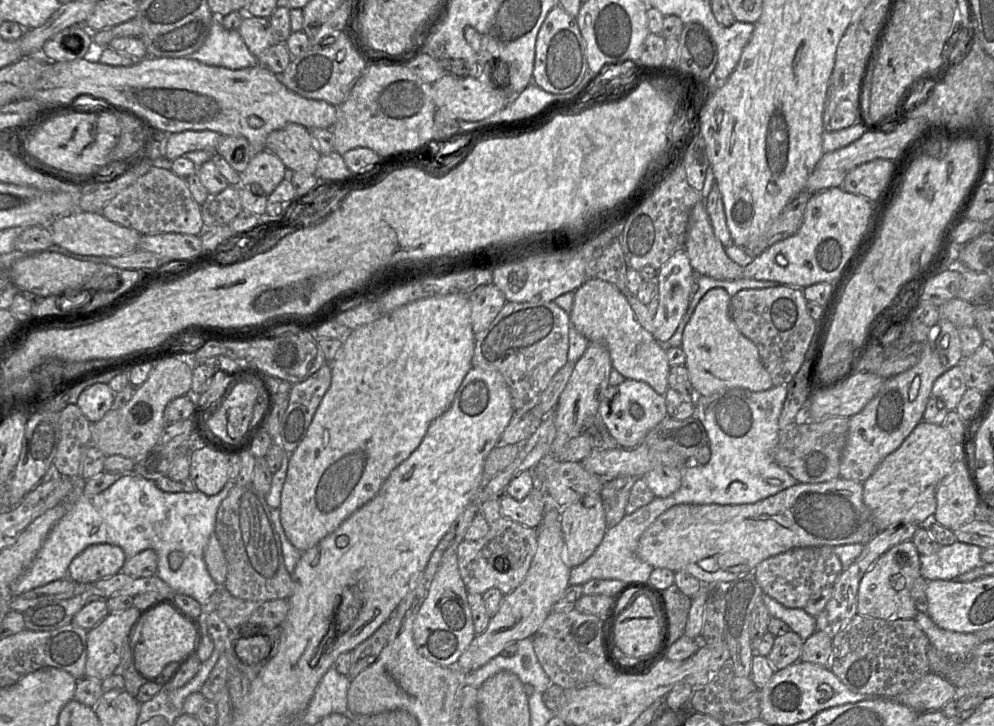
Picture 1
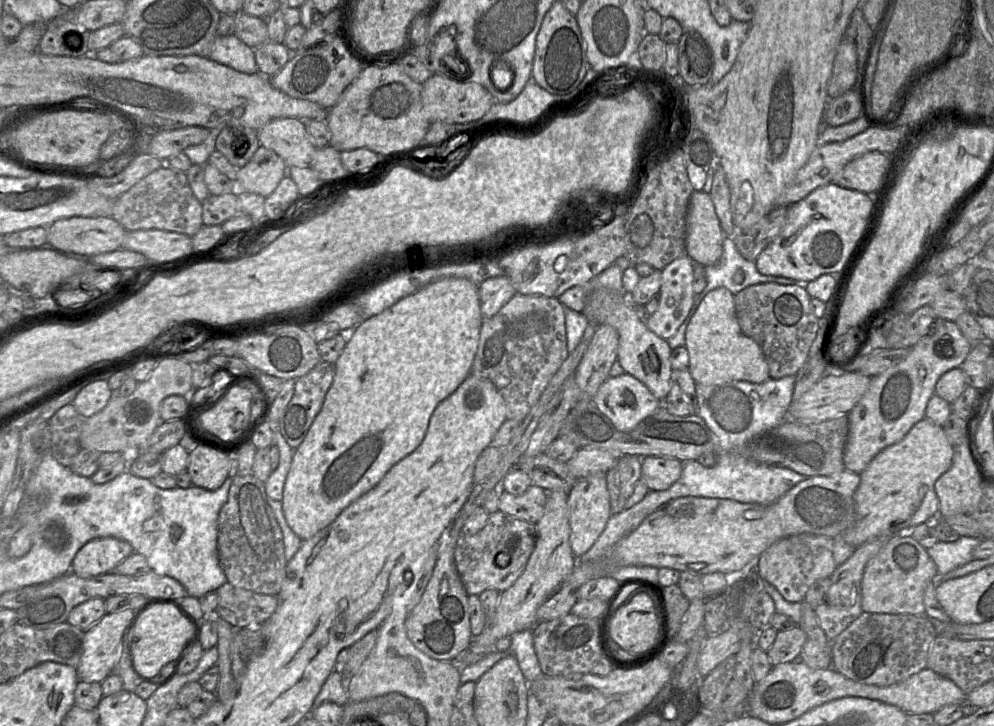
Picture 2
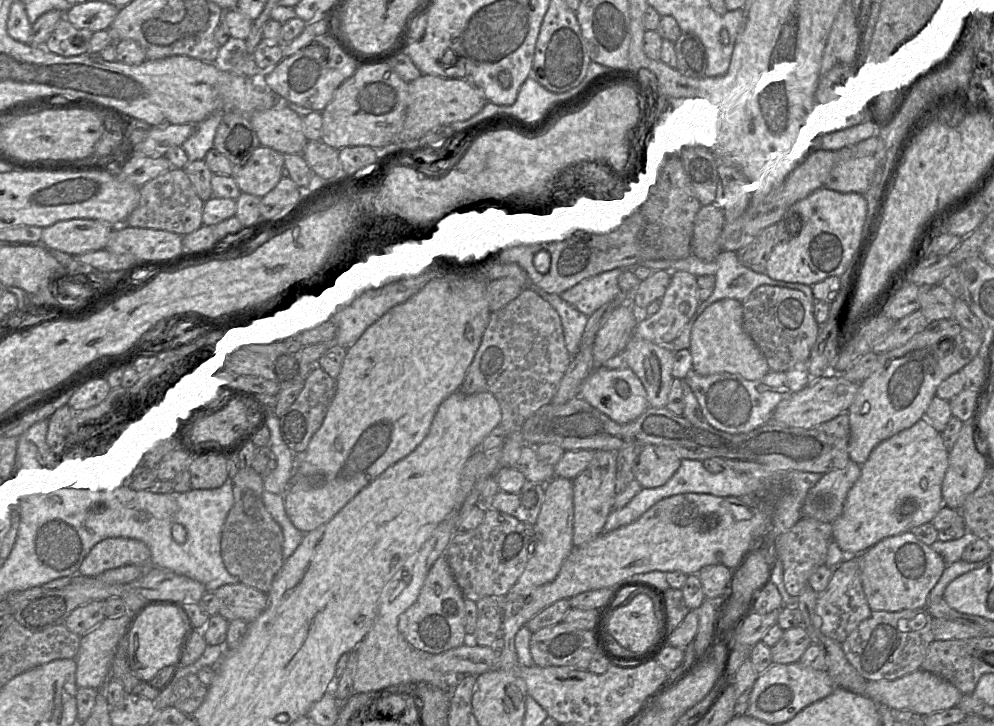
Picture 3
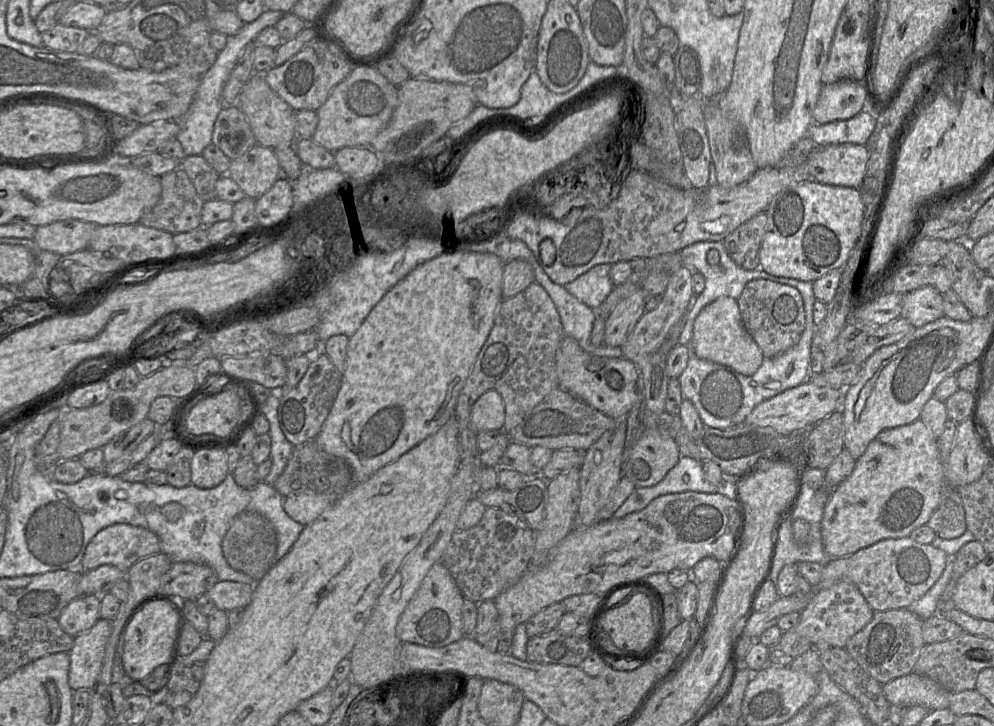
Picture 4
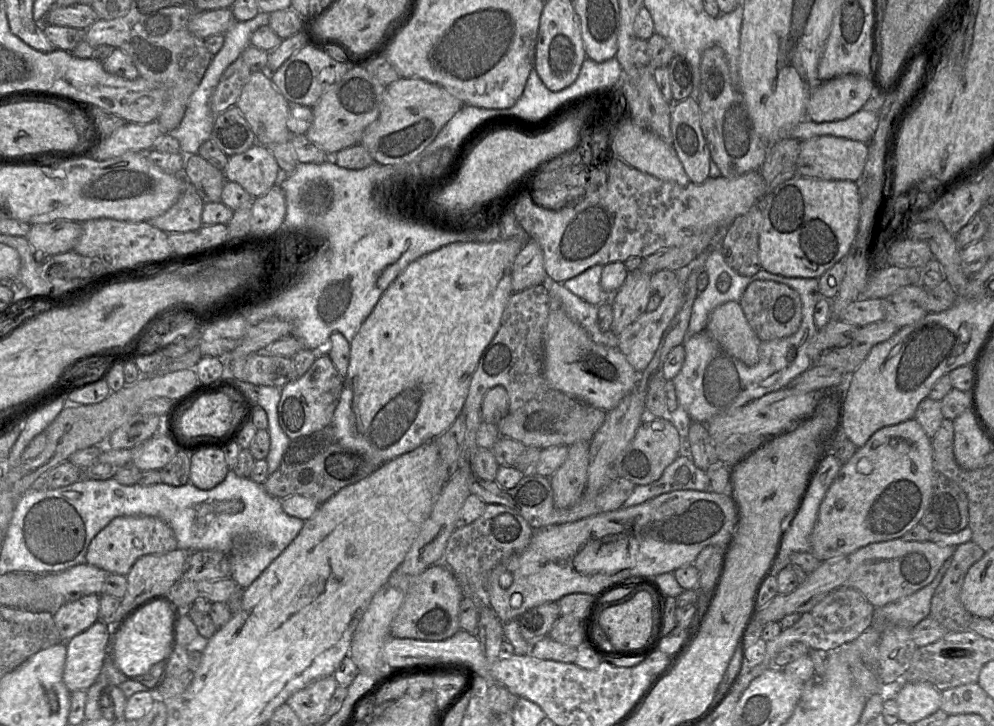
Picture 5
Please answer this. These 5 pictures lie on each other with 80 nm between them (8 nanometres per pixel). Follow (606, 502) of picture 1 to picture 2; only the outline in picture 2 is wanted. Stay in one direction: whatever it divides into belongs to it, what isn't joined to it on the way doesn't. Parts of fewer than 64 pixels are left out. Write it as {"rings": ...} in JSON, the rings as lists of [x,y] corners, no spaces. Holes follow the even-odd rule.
{"rings":[[[624,455],[606,473],[612,515],[624,510],[625,503],[631,496],[636,482],[641,478],[642,459],[643,457],[638,455]]]}

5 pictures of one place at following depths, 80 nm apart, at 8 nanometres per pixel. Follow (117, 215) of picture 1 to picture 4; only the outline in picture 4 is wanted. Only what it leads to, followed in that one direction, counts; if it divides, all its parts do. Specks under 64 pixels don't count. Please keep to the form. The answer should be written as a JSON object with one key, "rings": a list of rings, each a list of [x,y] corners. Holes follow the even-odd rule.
{"rings":[[[179,167],[161,176],[160,180],[161,196],[159,202],[149,212],[143,215],[138,223],[146,227],[169,232],[173,235],[200,228],[202,226],[201,211],[204,201],[197,194],[186,172]]]}

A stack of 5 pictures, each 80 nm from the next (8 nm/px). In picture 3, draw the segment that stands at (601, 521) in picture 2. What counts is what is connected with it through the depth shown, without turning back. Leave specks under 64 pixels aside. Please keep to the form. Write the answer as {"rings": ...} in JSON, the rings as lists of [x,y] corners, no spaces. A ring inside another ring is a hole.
{"rings":[[[596,450],[585,470],[573,481],[573,547],[579,547],[603,533],[616,496],[617,451]]]}

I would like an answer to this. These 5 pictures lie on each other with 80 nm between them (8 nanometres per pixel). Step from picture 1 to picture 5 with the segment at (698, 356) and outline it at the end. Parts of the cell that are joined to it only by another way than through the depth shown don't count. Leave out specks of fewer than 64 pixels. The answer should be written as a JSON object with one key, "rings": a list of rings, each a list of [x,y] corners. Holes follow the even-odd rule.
{"rings":[[[729,301],[709,315],[708,333],[728,354],[749,367],[759,362],[761,340],[751,328],[739,302]]]}

